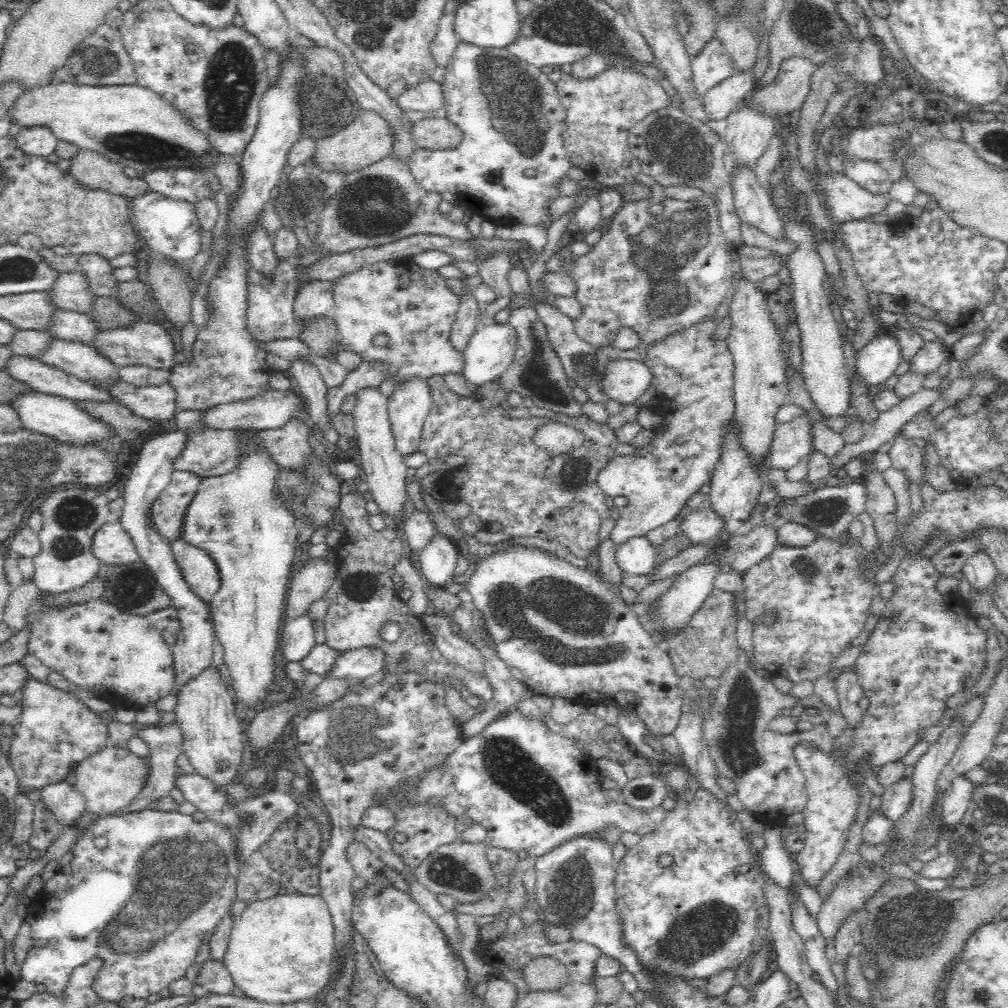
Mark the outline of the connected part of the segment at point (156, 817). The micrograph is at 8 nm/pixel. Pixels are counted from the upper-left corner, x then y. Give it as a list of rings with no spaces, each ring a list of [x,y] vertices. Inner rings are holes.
[[[144,809],[141,811],[122,813],[119,815],[106,815],[100,817],[94,813],[84,813],[78,820],[77,824],[84,824],[90,818],[93,820],[91,829],[77,840],[77,843],[72,847],[74,850],[70,870],[72,876],[66,876],[64,872],[58,872],[52,878],[44,882],[41,890],[33,900],[35,910],[29,914],[25,920],[30,925],[31,939],[40,940],[28,953],[26,961],[21,964],[21,972],[19,980],[26,982],[34,982],[34,984],[44,984],[48,988],[48,992],[52,994],[62,994],[65,992],[72,972],[80,967],[81,964],[86,964],[89,960],[100,959],[102,961],[102,971],[96,976],[93,988],[99,998],[103,1000],[120,1000],[131,998],[154,998],[157,997],[168,984],[173,981],[183,978],[187,969],[192,966],[193,957],[196,957],[198,948],[203,944],[203,939],[208,932],[213,932],[218,922],[225,916],[233,904],[232,900],[237,898],[236,894],[236,876],[239,872],[238,863],[236,863],[236,851],[234,851],[234,841],[232,841],[232,833],[218,825],[210,819],[196,821],[192,815],[182,814],[179,811],[164,812],[162,810]],[[104,836],[108,842],[106,846],[100,849],[94,844],[94,838]]]

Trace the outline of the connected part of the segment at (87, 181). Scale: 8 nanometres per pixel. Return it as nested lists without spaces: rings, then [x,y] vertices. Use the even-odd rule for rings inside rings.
[[[79,149],[77,155],[71,158],[68,171],[84,186],[123,195],[130,201],[150,192],[150,187],[144,179],[128,178],[119,163],[94,151]]]

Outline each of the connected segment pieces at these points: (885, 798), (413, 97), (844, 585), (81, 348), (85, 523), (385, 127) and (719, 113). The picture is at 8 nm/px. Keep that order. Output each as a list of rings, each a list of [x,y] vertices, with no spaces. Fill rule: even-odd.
[[[909,772],[901,781],[885,787],[881,796],[882,804],[878,810],[886,815],[888,820],[898,820],[912,802],[912,786]]]
[[[431,78],[412,86],[408,84],[406,90],[396,98],[396,105],[403,111],[418,110],[420,112],[440,115],[444,108],[444,98],[441,84]]]
[[[817,535],[806,546],[790,546],[777,542],[768,556],[764,556],[759,564],[754,564],[746,571],[742,576],[746,587],[746,618],[753,624],[754,655],[765,675],[783,676],[796,684],[805,679],[813,682],[832,670],[830,664],[851,645],[865,627],[866,619],[870,616],[870,604],[876,594],[867,578],[857,572],[858,564],[855,547]],[[771,614],[776,615],[772,624],[759,623],[760,617]]]
[[[50,338],[48,346],[32,357],[69,375],[92,383],[96,380],[104,382],[110,378],[119,378],[118,368],[104,355],[94,351],[92,345],[83,342]]]
[[[74,483],[58,490],[41,504],[43,525],[38,532],[42,552],[33,559],[35,585],[41,593],[55,595],[82,588],[99,576],[101,563],[92,554],[92,536],[103,524],[112,520],[108,498],[95,489]]]
[[[361,110],[359,115],[346,127],[332,136],[316,141],[313,158],[323,170],[343,170],[352,173],[386,158],[393,149],[393,128],[379,112]]]
[[[750,69],[743,73],[730,75],[704,94],[702,107],[708,120],[725,119],[745,102],[754,91],[756,83],[752,72],[753,69]]]

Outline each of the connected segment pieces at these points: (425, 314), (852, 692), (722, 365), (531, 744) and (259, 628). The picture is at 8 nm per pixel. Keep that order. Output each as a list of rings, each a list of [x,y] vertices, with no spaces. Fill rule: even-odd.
[[[408,259],[405,262],[401,263],[400,266],[397,264],[391,264],[389,261],[378,261],[372,264],[366,264],[348,272],[348,274],[342,274],[334,281],[332,281],[332,297],[334,297],[334,304],[332,306],[330,316],[332,316],[332,321],[336,323],[336,328],[338,329],[339,335],[341,336],[341,345],[343,350],[350,350],[350,352],[356,352],[362,356],[362,360],[367,362],[378,362],[384,365],[384,379],[392,378],[394,382],[405,383],[412,379],[426,379],[434,375],[445,375],[450,373],[458,373],[462,371],[462,366],[464,365],[463,354],[456,351],[454,347],[450,344],[449,338],[451,335],[451,330],[456,320],[456,313],[462,304],[463,298],[461,295],[453,294],[448,290],[446,286],[446,278],[440,276],[436,270],[426,270],[421,266],[418,266],[413,260]],[[376,334],[386,334],[388,336],[388,343],[386,346],[375,346],[372,342],[372,338]]]
[[[848,666],[844,672],[835,680],[834,689],[838,697],[839,712],[846,719],[848,725],[854,725],[860,721],[863,714],[863,708],[859,707],[858,700],[863,698],[862,689],[858,685],[858,677]]]
[[[714,314],[688,328],[682,328],[678,332],[662,336],[660,340],[650,340],[650,342],[643,342],[643,338],[628,326],[616,328],[609,334],[610,345],[620,350],[633,349],[640,343],[646,345],[642,362],[652,373],[650,387],[657,394],[651,407],[662,416],[663,422],[656,431],[652,431],[654,438],[648,444],[644,444],[642,448],[636,447],[634,454],[615,455],[597,475],[597,486],[601,491],[610,497],[626,497],[629,501],[627,506],[620,510],[620,519],[616,520],[609,534],[616,548],[634,536],[646,535],[652,529],[677,518],[686,509],[688,499],[712,479],[716,464],[719,464],[720,454],[724,452],[724,442],[728,440],[726,436],[728,432],[735,432],[733,420],[735,364],[732,353],[728,350],[727,339],[714,340],[718,322],[713,316]]]
[[[516,708],[510,713],[504,713],[498,719],[492,720],[492,722],[488,723],[488,726],[486,726],[480,734],[472,737],[466,737],[464,742],[461,744],[461,747],[458,747],[447,758],[447,763],[443,773],[430,771],[423,778],[423,781],[419,782],[419,785],[417,786],[417,798],[419,798],[419,800],[429,800],[429,802],[441,802],[446,807],[449,814],[455,816],[457,820],[462,820],[463,817],[467,817],[482,824],[482,826],[487,830],[487,837],[484,842],[485,844],[489,844],[489,846],[511,848],[512,850],[524,850],[527,851],[528,855],[533,855],[536,858],[538,856],[542,856],[544,852],[548,852],[548,850],[556,848],[556,844],[562,844],[564,840],[570,840],[570,838],[572,838],[572,836],[576,836],[576,834],[594,834],[594,832],[603,830],[606,826],[610,826],[610,824],[615,824],[615,826],[623,832],[637,832],[642,835],[654,832],[656,828],[663,823],[666,814],[666,810],[662,805],[656,808],[641,809],[634,808],[623,801],[617,802],[606,799],[602,794],[603,789],[601,787],[601,778],[596,764],[596,760],[586,756],[582,750],[580,750],[580,747],[577,748],[574,745],[574,740],[556,734],[556,732],[546,725],[546,722],[540,722],[538,718],[524,716],[524,714],[519,712],[518,708]]]
[[[254,452],[254,454],[250,454],[250,456],[244,458],[244,462],[240,464],[238,470],[228,472],[228,474],[224,474],[223,476],[208,476],[202,478],[198,493],[194,500],[192,500],[190,506],[188,506],[181,536],[182,540],[209,552],[210,556],[216,561],[216,565],[218,565],[222,582],[218,592],[216,592],[208,603],[212,613],[215,636],[221,641],[224,650],[224,662],[226,662],[230,676],[232,676],[232,688],[234,688],[234,692],[236,692],[236,698],[238,698],[242,704],[242,710],[247,715],[256,711],[258,702],[262,702],[262,700],[268,696],[270,686],[272,686],[272,682],[274,682],[274,655],[276,654],[276,648],[280,646],[280,637],[278,637],[280,630],[278,628],[280,628],[280,621],[285,619],[284,594],[286,594],[289,580],[292,579],[292,567],[293,561],[295,560],[294,552],[296,552],[295,548],[298,545],[296,540],[299,530],[296,529],[294,516],[287,510],[285,504],[275,499],[275,492],[273,492],[273,487],[275,486],[274,482],[277,480],[278,474],[279,467],[266,454]]]

